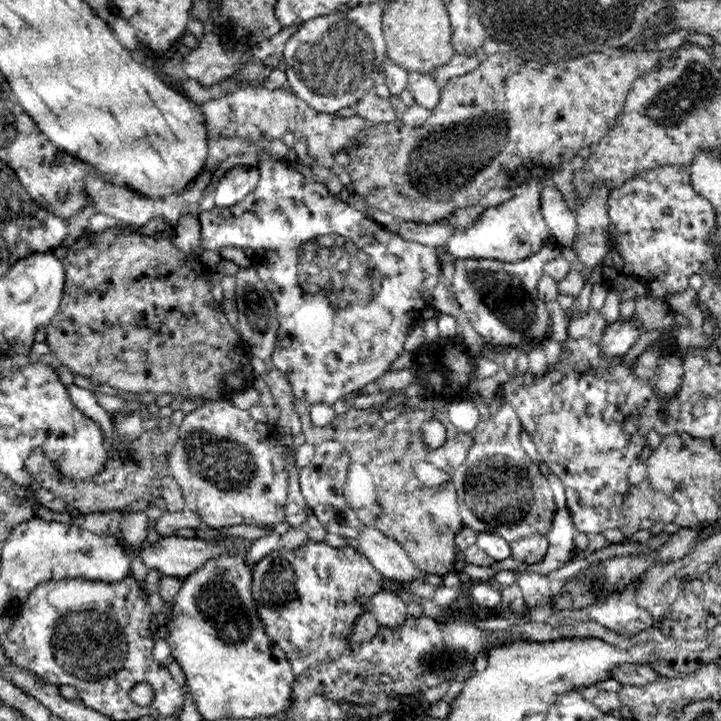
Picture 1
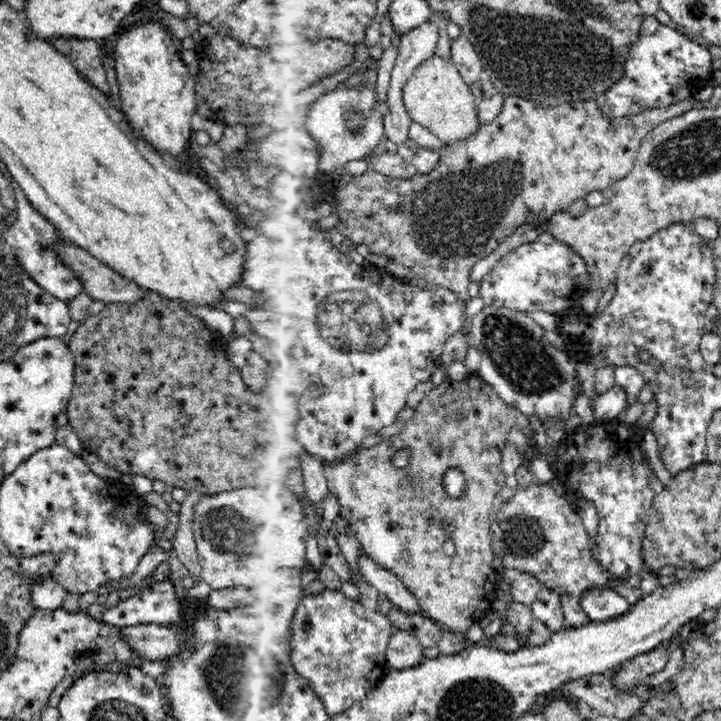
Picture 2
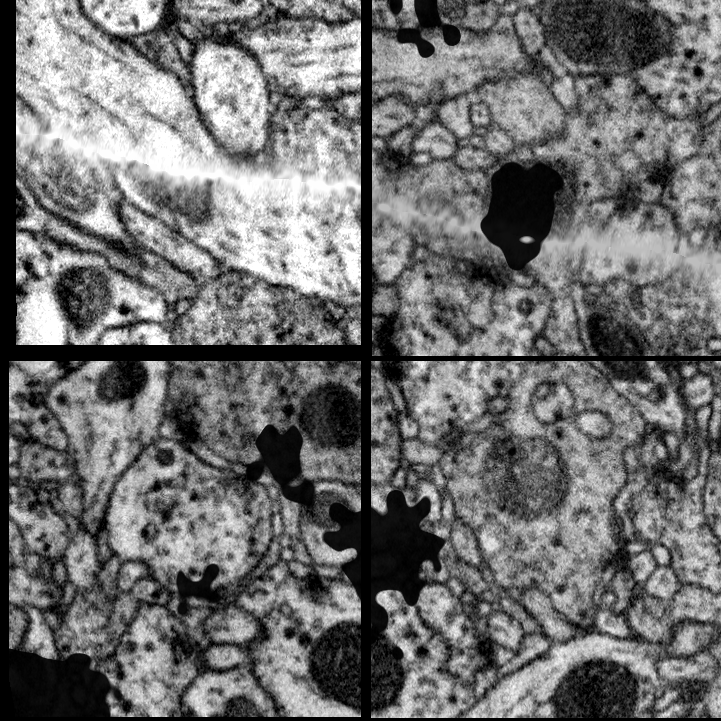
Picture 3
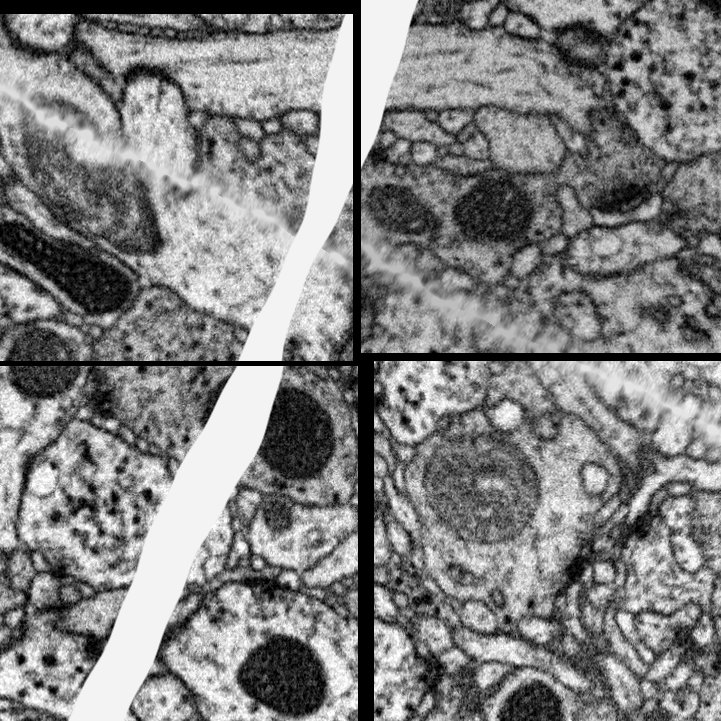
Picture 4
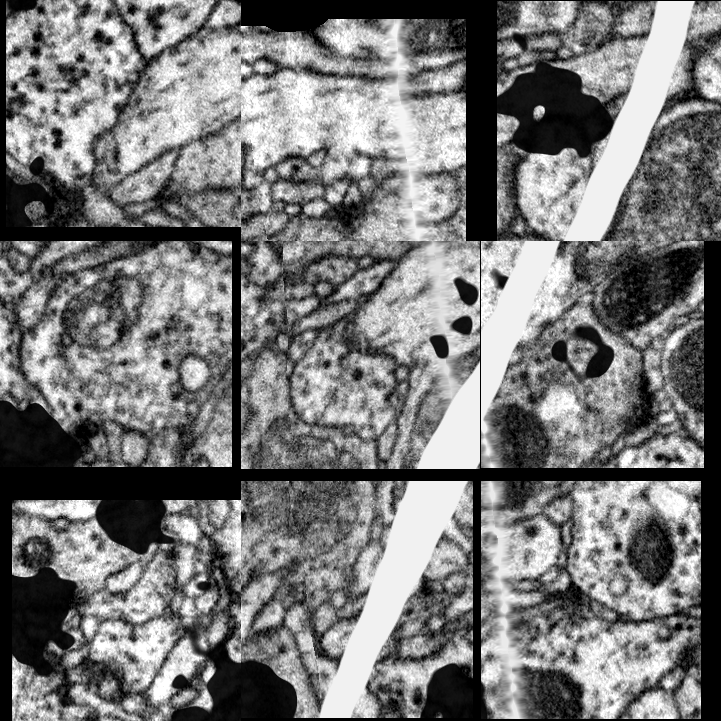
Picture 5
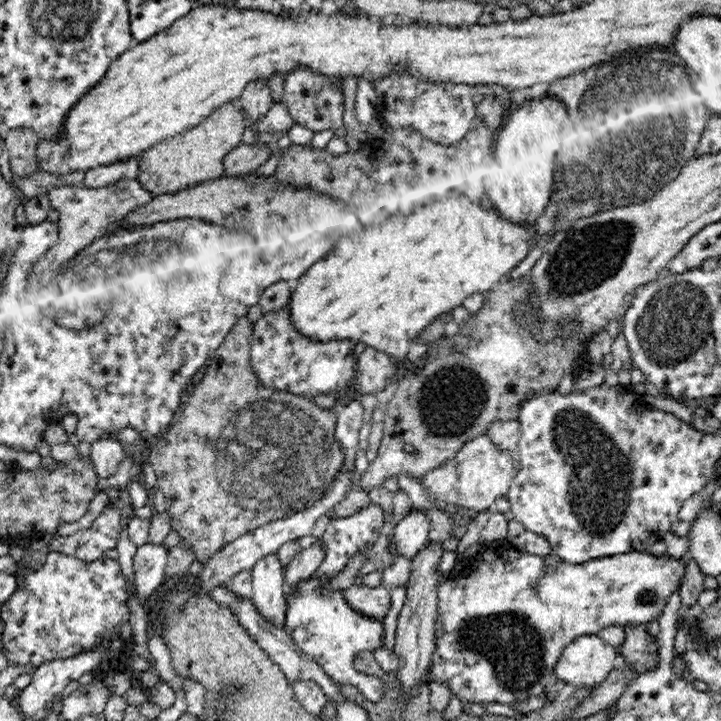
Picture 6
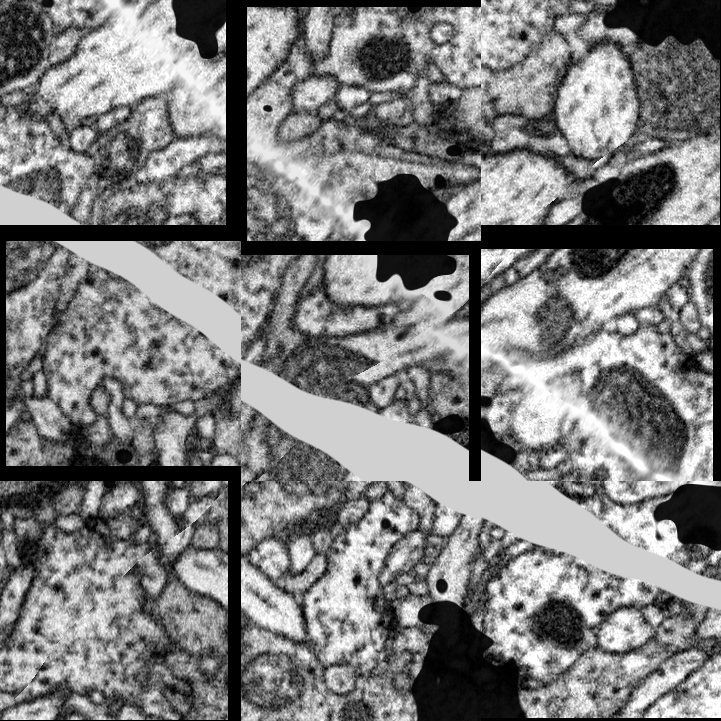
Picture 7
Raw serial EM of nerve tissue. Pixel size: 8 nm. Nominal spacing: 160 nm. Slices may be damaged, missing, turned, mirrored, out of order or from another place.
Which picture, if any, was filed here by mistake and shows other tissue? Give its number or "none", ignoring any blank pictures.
none

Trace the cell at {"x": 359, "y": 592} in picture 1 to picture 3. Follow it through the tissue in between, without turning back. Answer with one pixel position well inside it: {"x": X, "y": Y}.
{"x": 437, "y": 605}

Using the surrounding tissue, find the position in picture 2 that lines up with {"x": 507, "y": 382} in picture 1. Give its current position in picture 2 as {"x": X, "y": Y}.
{"x": 525, "y": 430}

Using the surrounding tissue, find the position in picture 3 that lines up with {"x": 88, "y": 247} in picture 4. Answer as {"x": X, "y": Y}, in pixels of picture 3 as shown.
{"x": 165, "y": 240}

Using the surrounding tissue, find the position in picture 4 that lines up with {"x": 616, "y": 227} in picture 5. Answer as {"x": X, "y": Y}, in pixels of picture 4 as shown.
{"x": 156, "y": 200}

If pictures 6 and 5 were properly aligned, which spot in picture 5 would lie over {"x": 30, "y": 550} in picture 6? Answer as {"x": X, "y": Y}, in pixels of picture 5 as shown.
{"x": 81, "y": 607}

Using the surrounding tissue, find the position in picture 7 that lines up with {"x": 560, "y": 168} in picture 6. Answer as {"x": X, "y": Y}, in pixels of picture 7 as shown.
{"x": 638, "y": 90}

